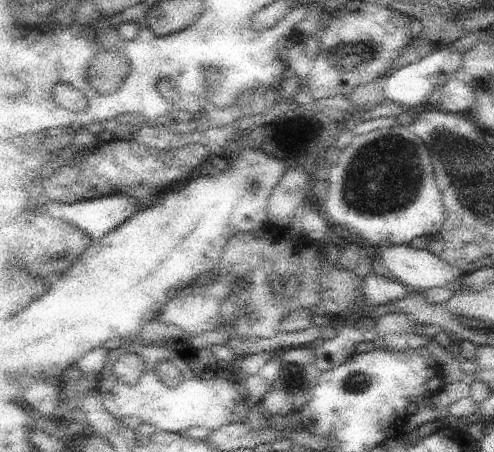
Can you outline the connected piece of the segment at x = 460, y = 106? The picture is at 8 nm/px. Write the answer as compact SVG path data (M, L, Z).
M455 77L446 83L441 91L441 99L438 101L439 108L446 112L467 112L476 102L476 90L473 83L458 80Z

